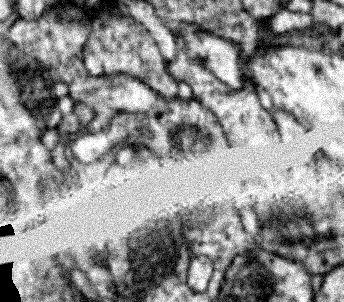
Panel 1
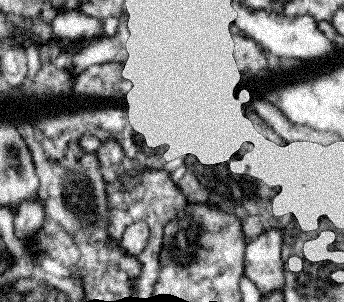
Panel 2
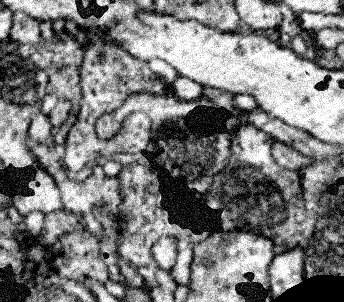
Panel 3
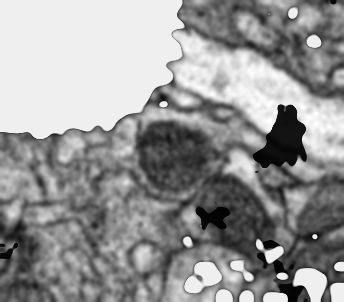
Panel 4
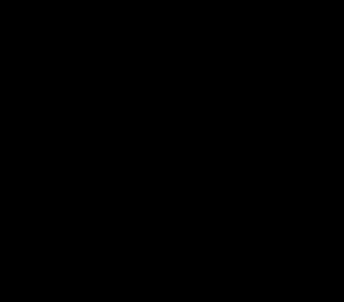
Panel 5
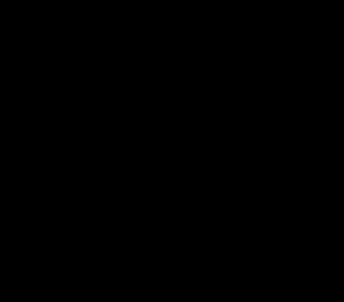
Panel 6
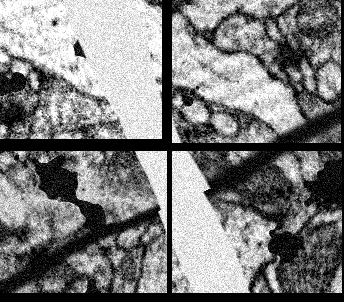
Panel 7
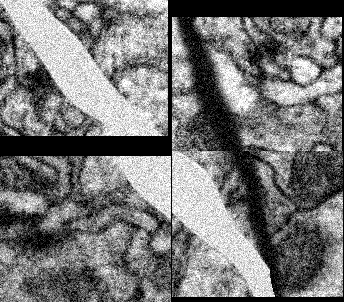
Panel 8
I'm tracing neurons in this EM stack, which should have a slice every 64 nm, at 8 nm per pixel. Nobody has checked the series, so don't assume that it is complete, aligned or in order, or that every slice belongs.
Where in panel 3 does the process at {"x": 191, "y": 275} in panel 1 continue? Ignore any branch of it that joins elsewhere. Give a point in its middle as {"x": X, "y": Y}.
{"x": 165, "y": 250}

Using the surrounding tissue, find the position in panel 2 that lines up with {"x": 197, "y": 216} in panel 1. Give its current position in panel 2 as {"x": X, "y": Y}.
{"x": 130, "y": 183}

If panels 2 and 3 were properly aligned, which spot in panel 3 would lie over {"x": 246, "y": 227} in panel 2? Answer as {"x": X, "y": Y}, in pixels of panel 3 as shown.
{"x": 273, "y": 244}

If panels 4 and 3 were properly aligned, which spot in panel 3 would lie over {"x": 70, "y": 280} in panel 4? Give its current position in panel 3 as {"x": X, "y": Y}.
{"x": 97, "y": 281}

